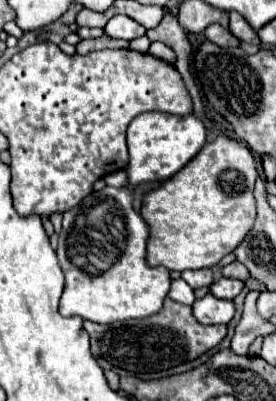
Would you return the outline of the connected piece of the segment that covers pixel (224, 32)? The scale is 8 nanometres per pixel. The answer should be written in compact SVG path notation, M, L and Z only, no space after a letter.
M210 24L204 32L204 36L208 40L212 40L214 44L220 44L222 48L228 48L228 46L240 46L240 40L228 30L228 28L222 28L220 24Z

